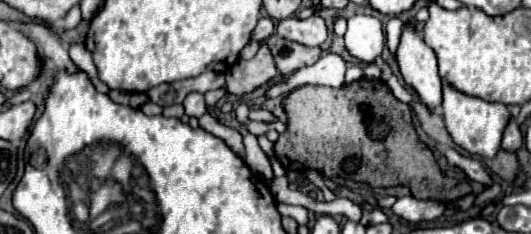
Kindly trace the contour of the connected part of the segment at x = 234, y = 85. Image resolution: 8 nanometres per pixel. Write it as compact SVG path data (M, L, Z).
M261 44L259 52L251 60L239 60L229 72L227 72L227 90L229 94L241 96L257 86L269 82L279 74L275 60L271 58L271 50L267 50L267 44Z

